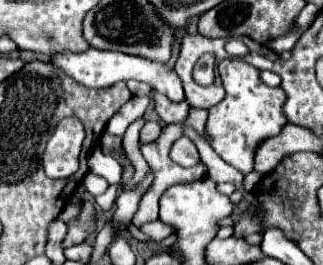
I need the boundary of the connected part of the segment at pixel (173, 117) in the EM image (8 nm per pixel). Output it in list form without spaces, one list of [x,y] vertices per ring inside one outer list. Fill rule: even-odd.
[[[154,91],[152,95],[154,99],[154,105],[156,105],[156,111],[160,115],[160,119],[164,123],[182,123],[186,117],[188,117],[188,109],[190,105],[186,101],[180,101],[180,103],[174,103],[170,101],[166,95]]]

